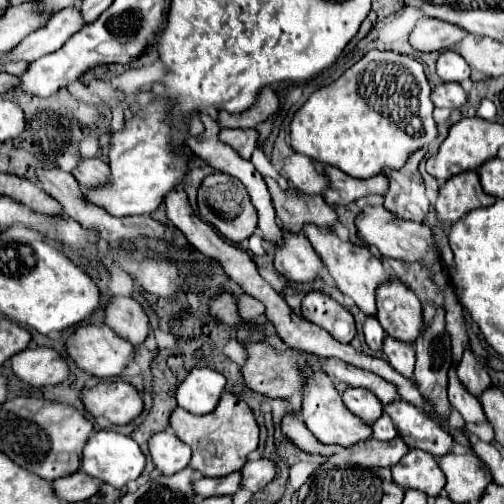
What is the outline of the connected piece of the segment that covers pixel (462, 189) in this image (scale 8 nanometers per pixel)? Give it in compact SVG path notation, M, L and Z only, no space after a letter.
M466 171L450 177L440 187L440 195L434 209L440 223L454 223L462 219L468 211L478 207L488 207L494 201L496 197L482 191L478 173Z

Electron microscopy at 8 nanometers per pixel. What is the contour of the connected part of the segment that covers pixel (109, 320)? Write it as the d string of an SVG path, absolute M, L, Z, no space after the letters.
M112 297L104 311L104 323L132 345L140 345L146 339L150 325L142 305L132 297Z

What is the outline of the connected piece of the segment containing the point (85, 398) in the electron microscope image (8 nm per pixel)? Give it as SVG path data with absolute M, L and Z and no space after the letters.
M100 381L80 391L80 401L94 417L104 417L114 425L126 425L142 413L138 391L124 381Z

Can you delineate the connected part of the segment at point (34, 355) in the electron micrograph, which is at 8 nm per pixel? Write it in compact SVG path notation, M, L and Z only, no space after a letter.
M50 347L24 349L22 353L14 355L10 363L12 373L32 387L58 385L68 377L66 361Z

